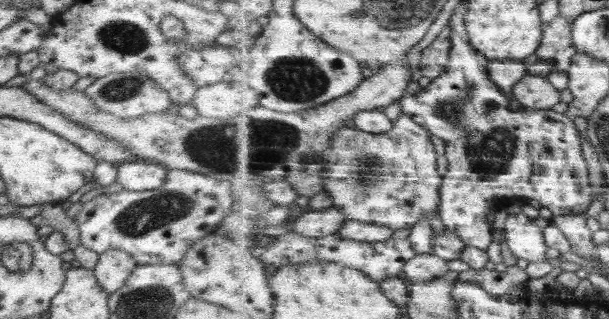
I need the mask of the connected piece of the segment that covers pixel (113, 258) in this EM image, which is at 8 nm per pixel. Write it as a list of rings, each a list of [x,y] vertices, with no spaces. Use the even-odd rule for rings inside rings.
[[[110,249],[99,257],[93,272],[99,285],[108,294],[118,291],[138,265],[134,258],[121,250]]]

